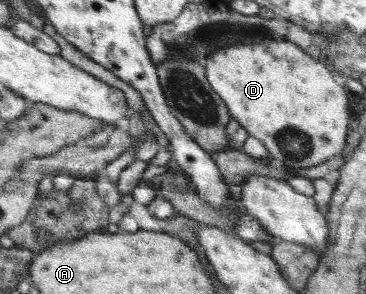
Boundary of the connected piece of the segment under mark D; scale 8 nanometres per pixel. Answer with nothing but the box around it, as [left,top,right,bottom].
[203,40,349,172]

